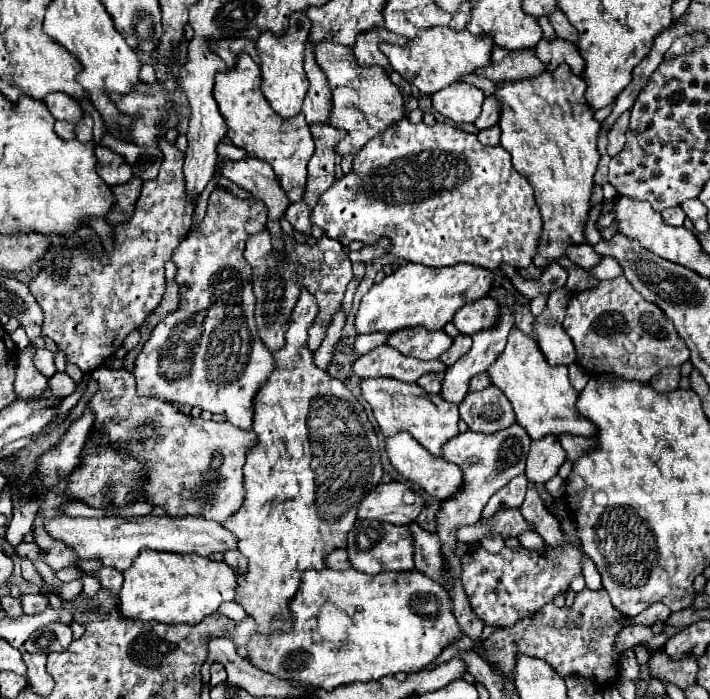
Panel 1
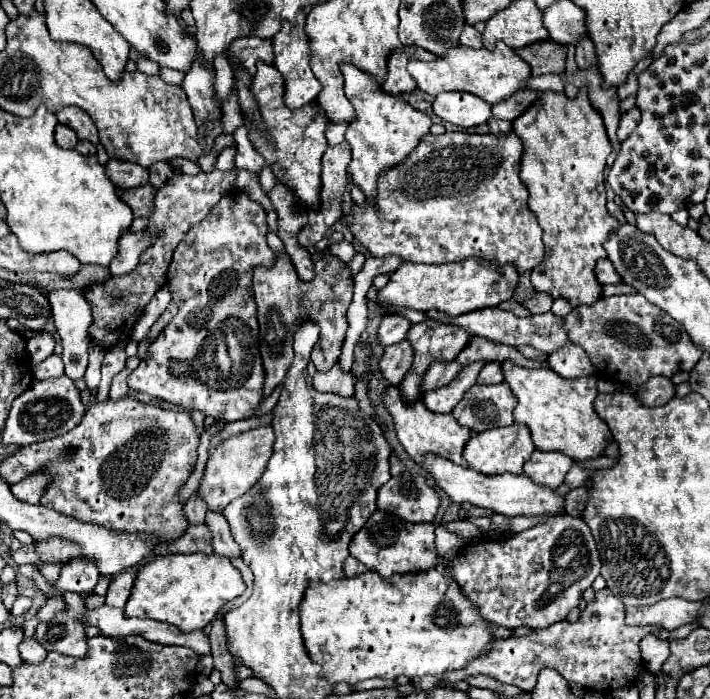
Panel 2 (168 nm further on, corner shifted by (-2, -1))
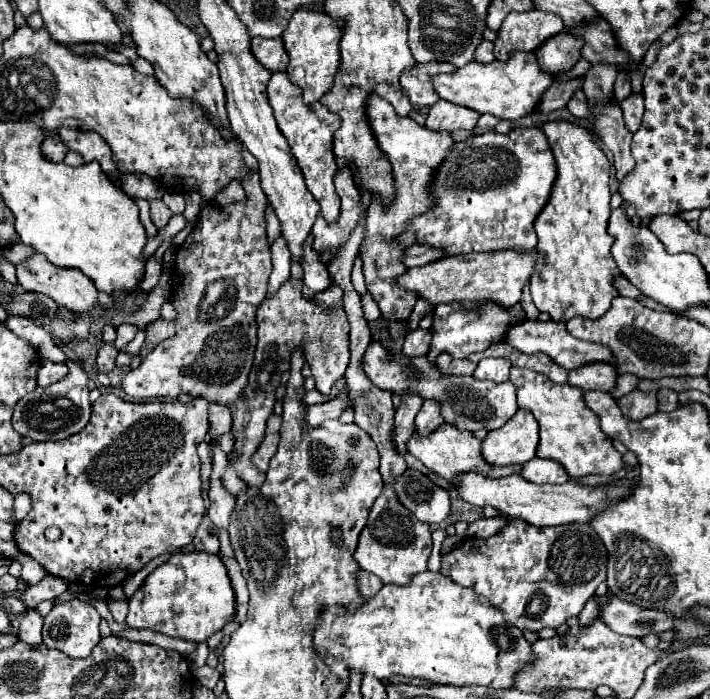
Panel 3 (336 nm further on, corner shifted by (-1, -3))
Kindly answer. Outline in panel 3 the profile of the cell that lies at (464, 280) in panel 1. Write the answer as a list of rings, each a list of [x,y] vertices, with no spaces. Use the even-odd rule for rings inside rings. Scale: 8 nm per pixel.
[[[535,248],[533,252],[485,252],[485,254],[465,254],[443,258],[419,268],[409,268],[403,276],[397,278],[397,284],[405,290],[417,292],[419,298],[431,304],[443,302],[461,302],[465,308],[477,308],[483,302],[495,302],[503,308],[511,308],[521,300],[523,286],[529,284],[529,278],[537,268],[541,268],[543,256]]]

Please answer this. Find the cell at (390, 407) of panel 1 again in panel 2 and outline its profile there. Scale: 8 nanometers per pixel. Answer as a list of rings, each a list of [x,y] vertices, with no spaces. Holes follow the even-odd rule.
[[[388,386],[384,390],[382,402],[394,418],[394,430],[396,430],[400,444],[404,446],[406,454],[414,462],[420,462],[426,452],[432,452],[432,454],[442,456],[442,458],[446,458],[458,466],[466,466],[466,462],[462,458],[462,450],[470,438],[470,430],[466,430],[466,426],[460,426],[452,414],[434,414],[434,412],[426,410],[426,406],[420,398],[406,404],[406,400],[402,398],[402,394],[396,386]]]

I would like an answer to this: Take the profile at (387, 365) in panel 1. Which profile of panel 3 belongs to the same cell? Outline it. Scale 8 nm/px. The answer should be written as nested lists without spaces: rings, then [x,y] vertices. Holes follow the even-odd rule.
[[[421,328],[409,332],[405,338],[405,344],[403,344],[403,352],[407,356],[413,356],[413,358],[429,352],[429,340],[431,340],[429,332],[431,330],[421,330]]]

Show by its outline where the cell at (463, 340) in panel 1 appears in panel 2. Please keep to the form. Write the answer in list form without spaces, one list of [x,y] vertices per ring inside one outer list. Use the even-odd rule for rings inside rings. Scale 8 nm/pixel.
[[[470,338],[470,342],[466,344],[466,348],[456,356],[456,360],[466,366],[478,360],[488,360],[488,362],[502,362],[502,360],[510,360],[516,366],[524,366],[524,368],[538,368],[538,366],[548,366],[546,362],[532,362],[526,360],[514,346],[506,346],[506,344],[496,344],[496,342],[488,342],[486,338]]]

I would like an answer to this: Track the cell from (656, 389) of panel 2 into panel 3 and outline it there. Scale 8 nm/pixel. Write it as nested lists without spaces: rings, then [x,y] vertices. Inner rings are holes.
[[[633,390],[627,396],[621,396],[617,400],[617,406],[629,420],[643,420],[657,412],[657,394]]]

